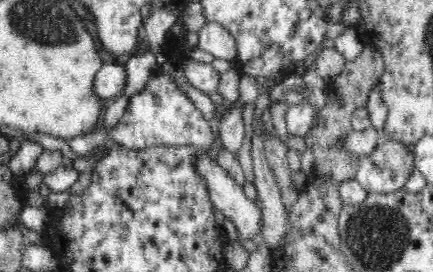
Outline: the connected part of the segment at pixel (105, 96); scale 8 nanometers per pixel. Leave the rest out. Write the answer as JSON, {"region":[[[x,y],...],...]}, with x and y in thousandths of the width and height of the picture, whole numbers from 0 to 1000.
{"region":[[[240,221],[238,250],[224,261],[212,342],[226,375],[238,375],[238,386],[268,368],[286,342],[293,309],[293,261],[286,235],[289,224],[279,221],[268,228]]]}

